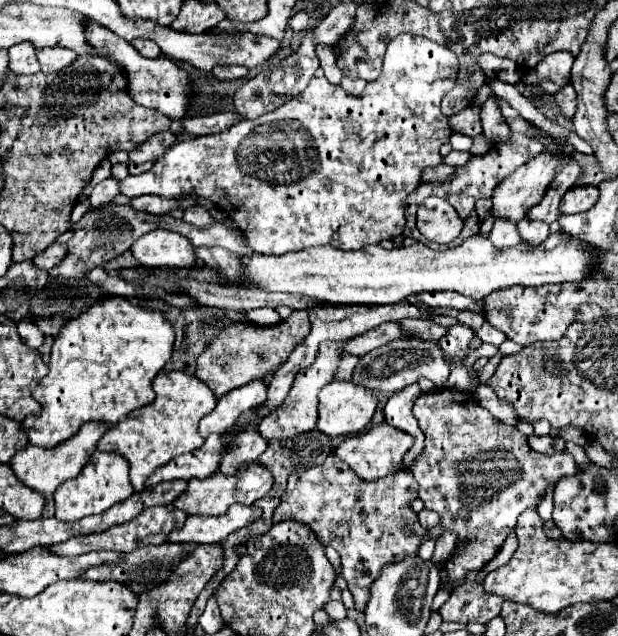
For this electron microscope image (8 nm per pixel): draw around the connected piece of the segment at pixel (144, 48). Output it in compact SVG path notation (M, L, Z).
M135 39L135 43L131 43L143 57L159 57L161 49L157 47L157 43L147 41L147 39Z

